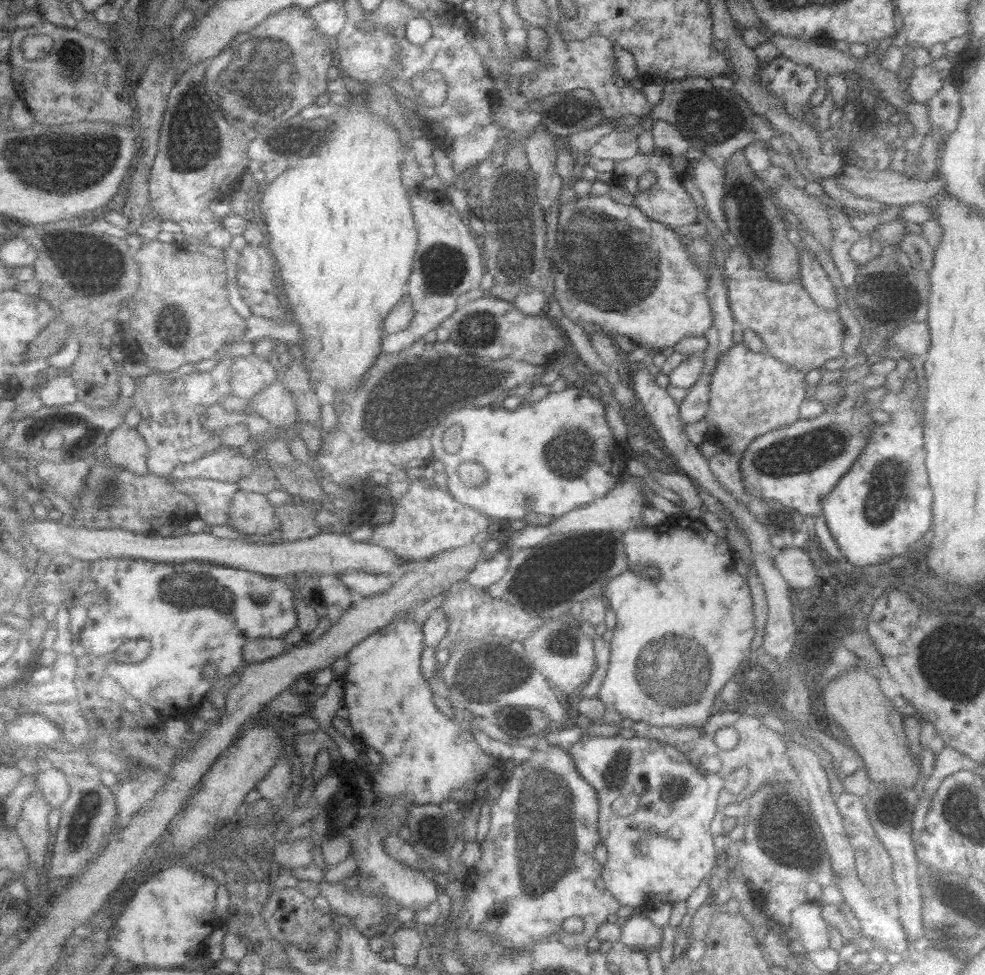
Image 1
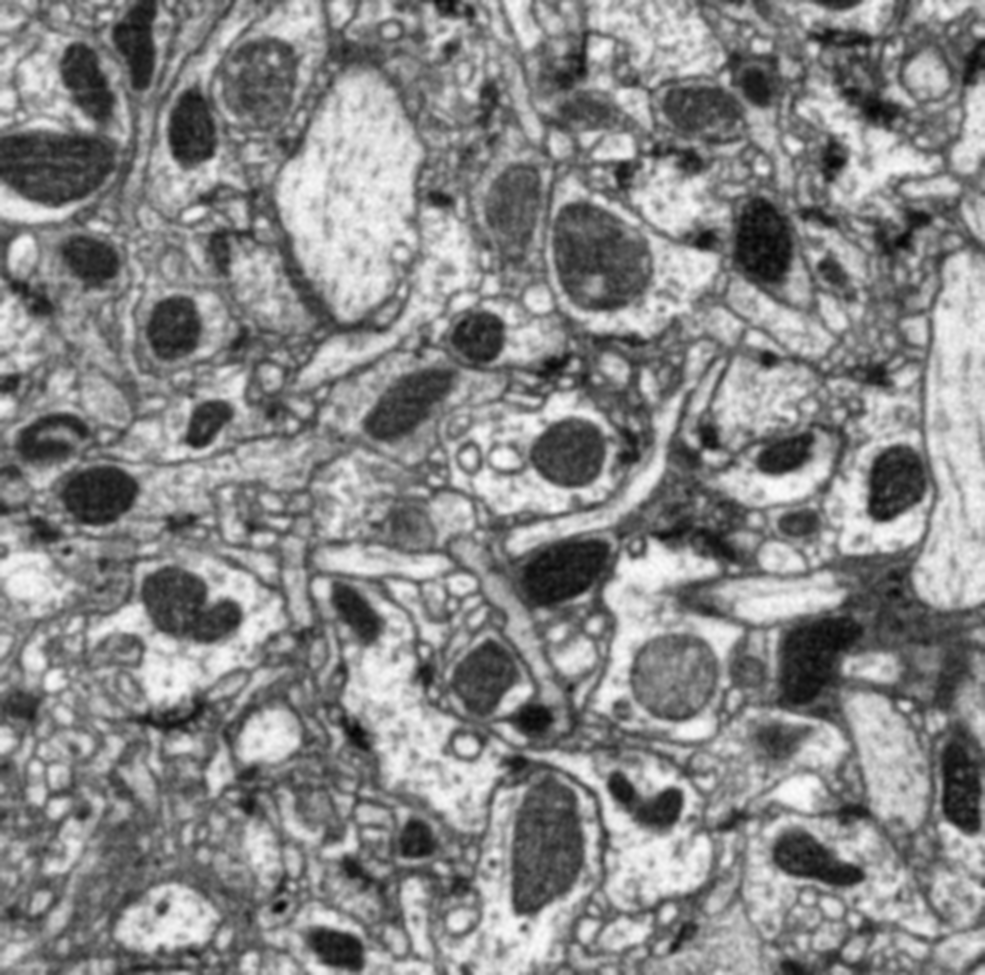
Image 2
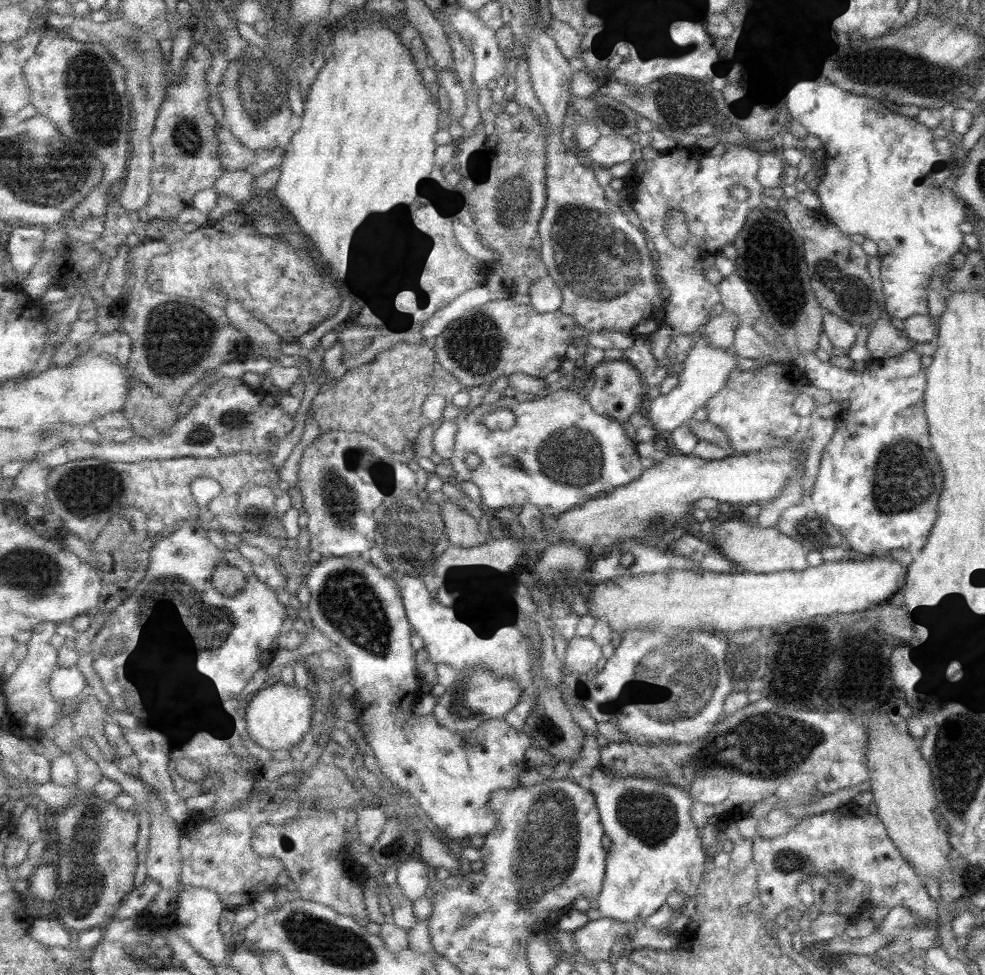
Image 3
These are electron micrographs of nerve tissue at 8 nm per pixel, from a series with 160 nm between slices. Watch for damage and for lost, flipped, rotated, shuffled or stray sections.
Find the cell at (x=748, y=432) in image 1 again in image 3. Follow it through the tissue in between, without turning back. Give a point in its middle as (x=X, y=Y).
(x=757, y=409)

